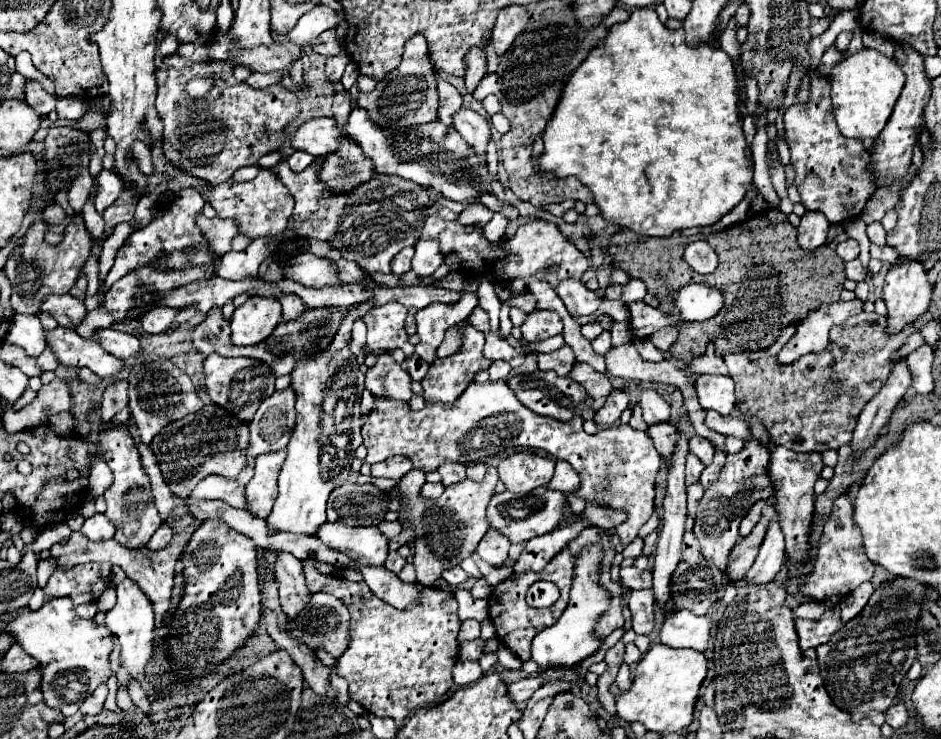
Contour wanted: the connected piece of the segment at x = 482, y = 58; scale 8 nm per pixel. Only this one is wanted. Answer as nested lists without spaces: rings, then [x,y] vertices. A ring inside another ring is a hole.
[[[472,49],[468,53],[468,71],[464,77],[466,91],[474,93],[474,89],[478,87],[478,83],[482,81],[484,75],[486,75],[486,53],[484,53],[484,49]]]

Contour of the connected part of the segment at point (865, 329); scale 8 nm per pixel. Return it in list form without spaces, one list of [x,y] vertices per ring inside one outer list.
[[[858,313],[856,317],[844,321],[842,325],[832,327],[830,331],[830,343],[824,349],[824,353],[816,355],[804,355],[796,363],[782,365],[776,357],[768,355],[766,351],[752,351],[752,353],[734,353],[726,355],[724,361],[728,369],[732,371],[732,379],[736,383],[736,407],[746,417],[762,419],[772,441],[776,445],[784,445],[786,449],[794,453],[810,453],[810,451],[828,451],[828,449],[840,449],[842,445],[848,445],[852,439],[852,431],[856,427],[858,415],[864,409],[864,405],[880,391],[880,387],[886,383],[892,363],[890,357],[896,353],[912,335],[916,327],[906,327],[900,335],[888,335],[886,333],[886,317],[876,313]]]

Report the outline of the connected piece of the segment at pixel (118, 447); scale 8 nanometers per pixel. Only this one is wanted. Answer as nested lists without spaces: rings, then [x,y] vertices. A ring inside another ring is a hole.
[[[108,425],[98,437],[102,459],[108,463],[108,467],[114,473],[114,483],[112,487],[104,493],[108,511],[106,517],[116,525],[116,535],[114,539],[128,547],[128,549],[142,549],[148,539],[154,535],[154,531],[162,525],[162,519],[152,503],[152,493],[148,487],[148,477],[144,475],[144,469],[140,467],[140,455],[136,451],[136,445],[132,443],[132,437],[128,435],[126,425]]]

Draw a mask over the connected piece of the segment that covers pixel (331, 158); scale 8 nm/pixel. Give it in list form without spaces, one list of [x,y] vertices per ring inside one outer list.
[[[346,139],[340,145],[340,151],[326,155],[324,171],[320,171],[320,181],[328,183],[332,191],[352,191],[352,187],[358,187],[360,183],[366,183],[372,179],[372,163],[364,159],[360,153],[360,147],[352,147]]]

